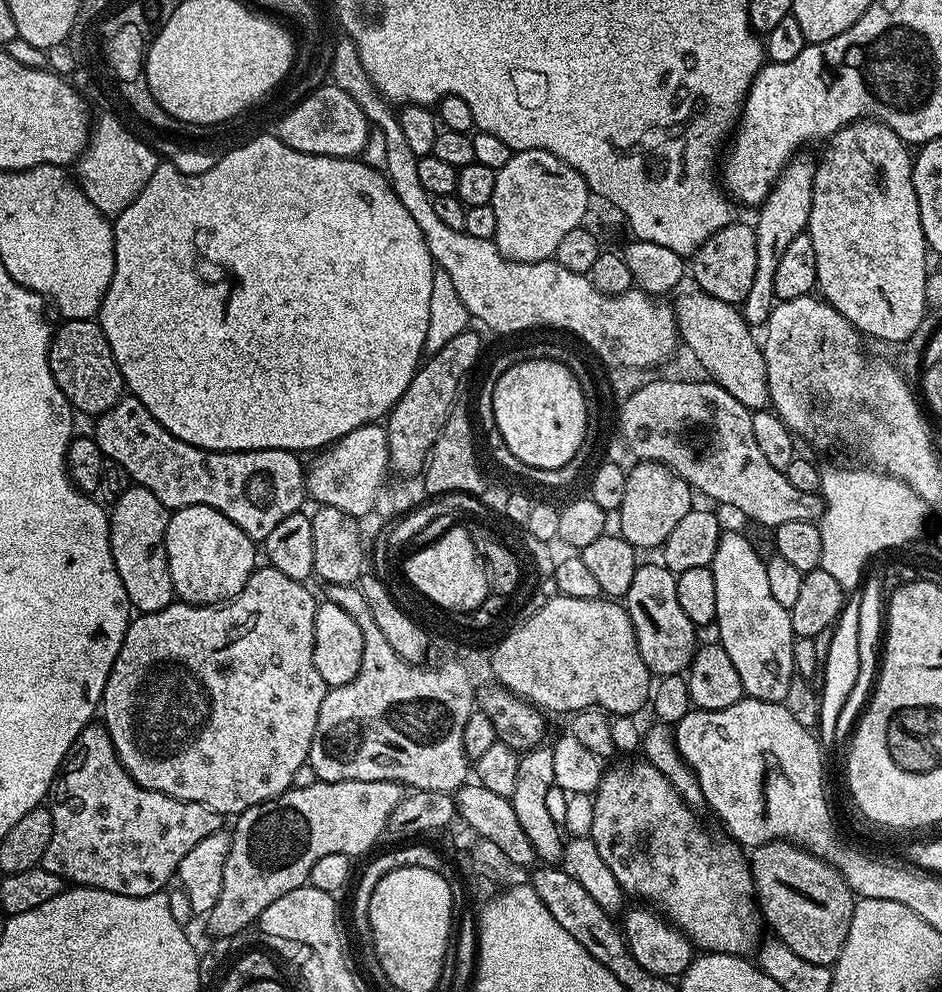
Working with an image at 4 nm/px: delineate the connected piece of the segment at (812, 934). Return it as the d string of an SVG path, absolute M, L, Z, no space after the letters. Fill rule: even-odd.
M786 840L755 845L750 867L762 920L772 927L771 935L807 962L835 964L846 934L850 934L850 918L857 902L840 871L821 856Z

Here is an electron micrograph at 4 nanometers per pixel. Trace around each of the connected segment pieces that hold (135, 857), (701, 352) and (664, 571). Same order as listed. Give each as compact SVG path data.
M96 722L83 728L78 734L78 738L74 738L74 742L70 746L70 750L66 754L64 763L61 764L52 786L50 793L50 811L54 818L54 830L56 833L50 838L50 846L46 846L43 868L50 870L50 874L58 874L60 879L69 885L82 888L97 888L98 890L110 890L114 894L126 894L127 896L149 896L155 892L164 892L173 883L182 858L186 858L186 854L190 854L190 850L194 850L194 846L198 846L198 842L202 842L202 838L210 838L210 834L221 831L222 828L222 824L220 824L222 823L220 813L210 810L205 804L170 798L166 794L152 792L149 788L143 788L138 782L134 782L132 775L120 765L118 754L110 742L110 734Z
M691 290L680 295L672 304L676 316L677 333L681 343L688 346L693 356L702 364L705 372L715 383L723 386L738 401L742 402L749 411L761 411L769 405L768 375L766 374L764 352L752 334L751 325L744 320L743 313L732 304L722 302L713 296L699 290Z
M660 562L641 563L626 597L628 617L638 642L638 654L642 654L642 662L646 662L649 672L656 678L681 675L692 663L692 656L698 647L698 628L690 622L690 618L686 618L678 602L676 577L677 573Z

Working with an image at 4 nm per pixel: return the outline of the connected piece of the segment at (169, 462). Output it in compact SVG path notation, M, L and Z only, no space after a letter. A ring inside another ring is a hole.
M131 394L121 396L114 406L110 406L110 410L106 410L101 416L95 417L94 424L96 424L94 439L102 450L105 461L122 466L122 470L126 470L129 481L133 485L150 490L150 494L154 494L154 498L158 498L158 502L162 502L164 507L169 510L185 508L186 506L210 506L222 514L226 514L226 518L230 518L230 522L234 522L240 527L251 540L263 542L270 534L270 530L274 530L274 526L278 525L278 522L299 513L304 508L304 500L306 501L306 468L303 463L300 465L301 457L295 452L288 451L287 448L263 448L253 452L211 452L205 448L190 446L190 442L182 442L182 438L174 438L174 434L170 434L170 430L166 430L166 426L162 426L162 422L158 422L158 418L154 418L154 414L150 414L150 410L146 410L146 406L142 406L142 402L138 402L138 398Z

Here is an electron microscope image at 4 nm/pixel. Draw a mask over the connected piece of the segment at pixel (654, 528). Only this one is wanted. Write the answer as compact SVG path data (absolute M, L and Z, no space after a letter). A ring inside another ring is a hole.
M641 460L633 463L627 469L627 473L626 495L622 497L622 506L618 513L618 519L620 519L619 535L623 536L626 542L633 544L637 550L659 549L670 537L670 532L678 526L678 522L682 522L682 518L686 518L686 514L692 511L694 490L674 470L670 470L665 464L656 464L653 460Z

